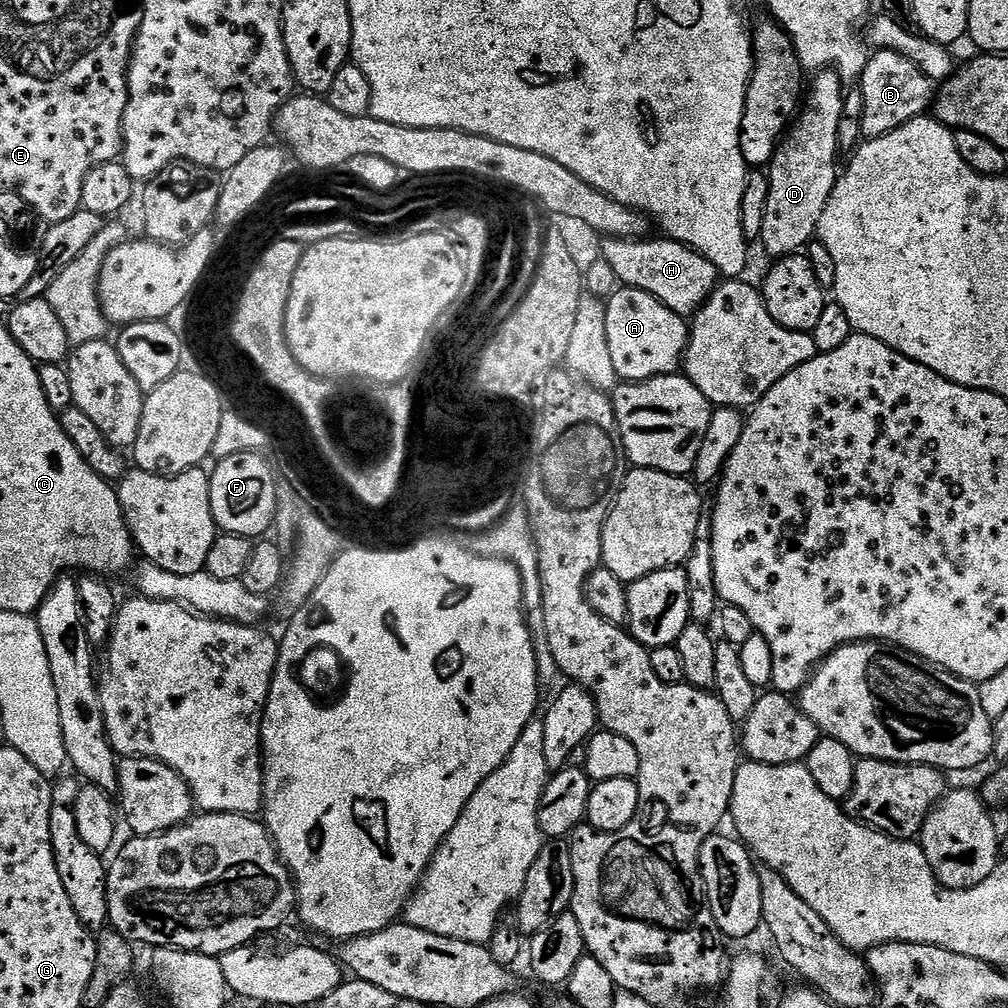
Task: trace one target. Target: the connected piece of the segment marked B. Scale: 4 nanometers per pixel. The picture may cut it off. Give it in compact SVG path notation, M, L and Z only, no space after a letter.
M885 48L873 51L868 58L858 81L862 94L863 111L861 116L861 134L864 140L873 140L896 132L903 124L910 124L914 118L925 115L934 104L934 82L910 58L894 54L894 50Z

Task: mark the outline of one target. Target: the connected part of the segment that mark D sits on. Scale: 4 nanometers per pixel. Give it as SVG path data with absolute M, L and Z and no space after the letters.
M821 70L815 73L806 99L767 169L770 198L766 198L766 218L762 218L759 243L764 244L772 258L797 255L813 243L815 236L812 235L821 231L826 202L838 179L838 124L845 93L845 81L837 72Z

